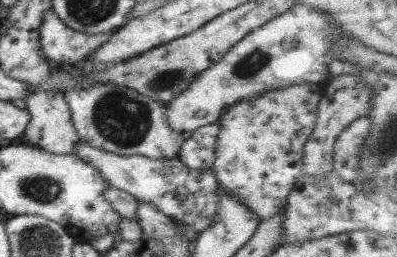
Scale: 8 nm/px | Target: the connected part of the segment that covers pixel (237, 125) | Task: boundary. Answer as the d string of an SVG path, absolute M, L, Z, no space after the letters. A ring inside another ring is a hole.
M309 83L293 84L291 87L266 91L253 99L226 108L217 120L220 126L216 140L216 157L212 169L222 189L231 196L238 196L248 210L267 220L282 212L292 188L303 176L301 162L303 145L308 141L318 121L318 107L322 95L313 91Z

